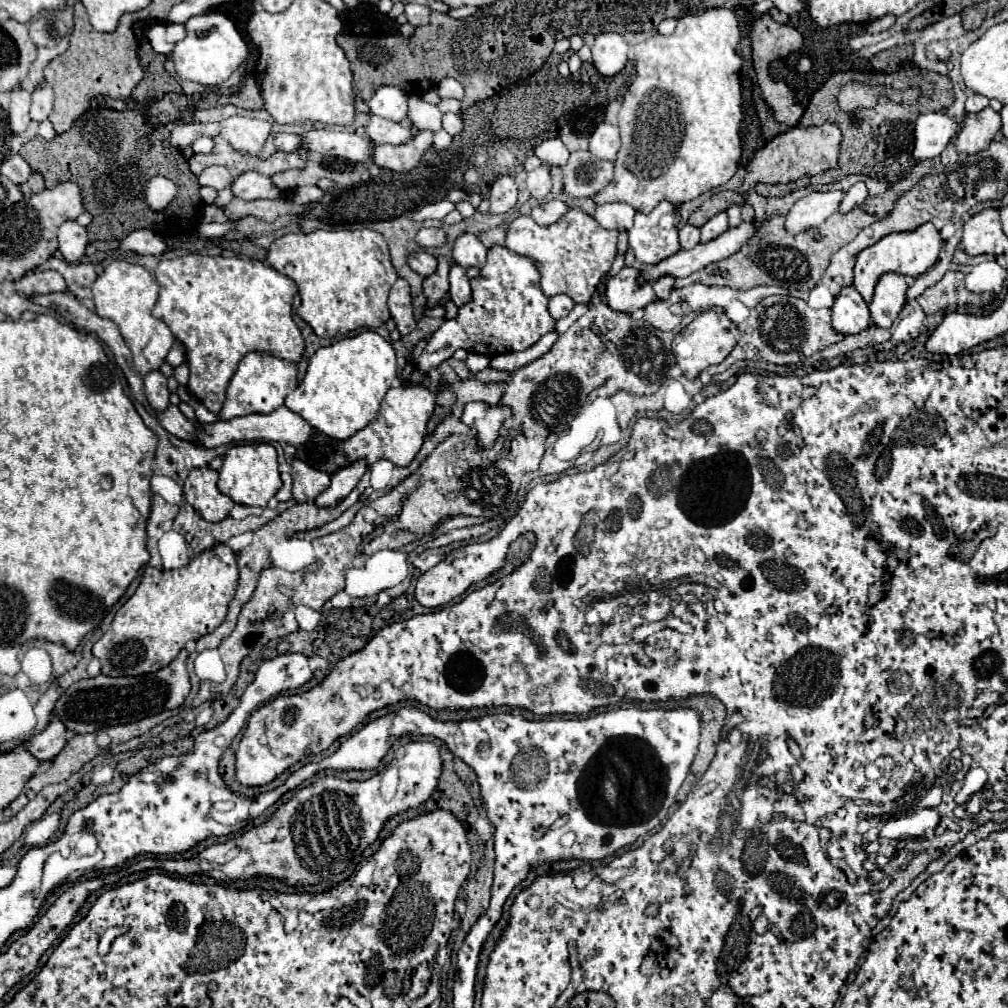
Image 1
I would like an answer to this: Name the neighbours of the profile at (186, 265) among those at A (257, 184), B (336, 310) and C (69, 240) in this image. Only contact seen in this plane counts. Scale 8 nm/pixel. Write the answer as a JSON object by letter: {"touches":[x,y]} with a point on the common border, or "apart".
{"A":"apart","B":{"touches":[284,275]},"C":"apart"}

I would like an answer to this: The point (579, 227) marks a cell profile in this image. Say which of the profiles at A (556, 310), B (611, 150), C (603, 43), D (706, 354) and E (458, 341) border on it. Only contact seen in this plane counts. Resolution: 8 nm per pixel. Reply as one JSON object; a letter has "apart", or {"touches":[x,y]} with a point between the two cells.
{"A":{"touches":[566,295]},"B":"apart","C":"apart","D":"apart","E":{"touches":[534,265]}}

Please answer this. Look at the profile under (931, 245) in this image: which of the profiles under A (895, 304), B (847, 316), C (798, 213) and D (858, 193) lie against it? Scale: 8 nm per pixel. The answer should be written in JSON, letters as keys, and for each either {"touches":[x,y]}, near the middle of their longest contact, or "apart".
{"A":{"touches":[878,280]},"B":{"touches":[859,293]},"C":"apart","D":"apart"}

